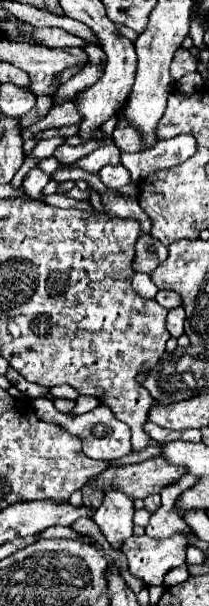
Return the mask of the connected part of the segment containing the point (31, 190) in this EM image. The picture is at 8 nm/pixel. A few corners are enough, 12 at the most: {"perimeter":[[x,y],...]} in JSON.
{"perimeter":[[40,169],[28,171],[22,187],[28,197],[38,199],[50,181]]}

